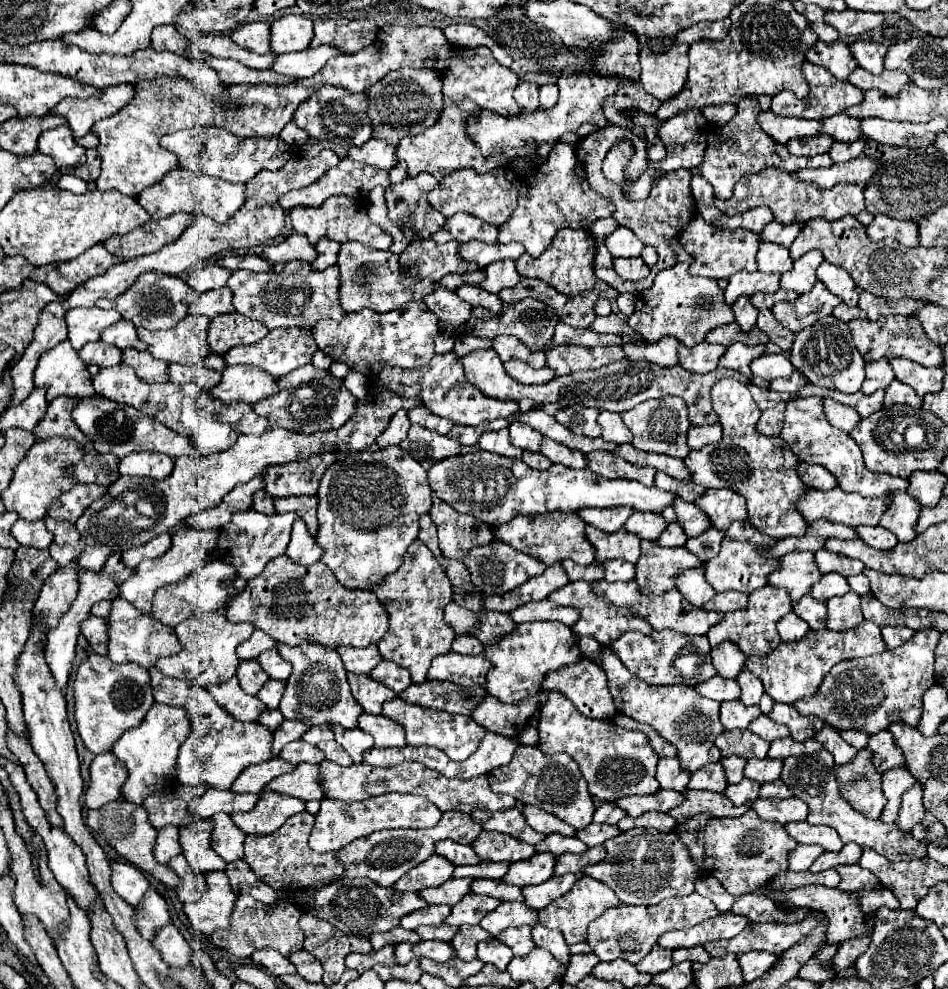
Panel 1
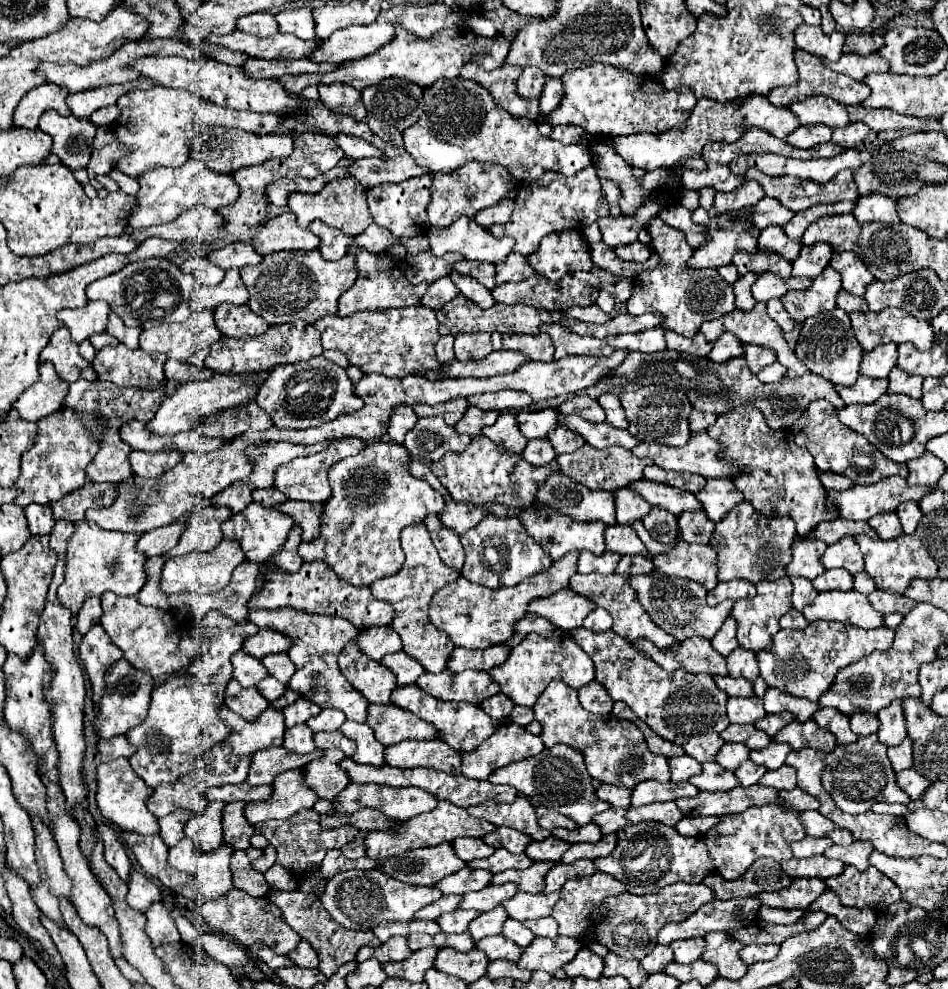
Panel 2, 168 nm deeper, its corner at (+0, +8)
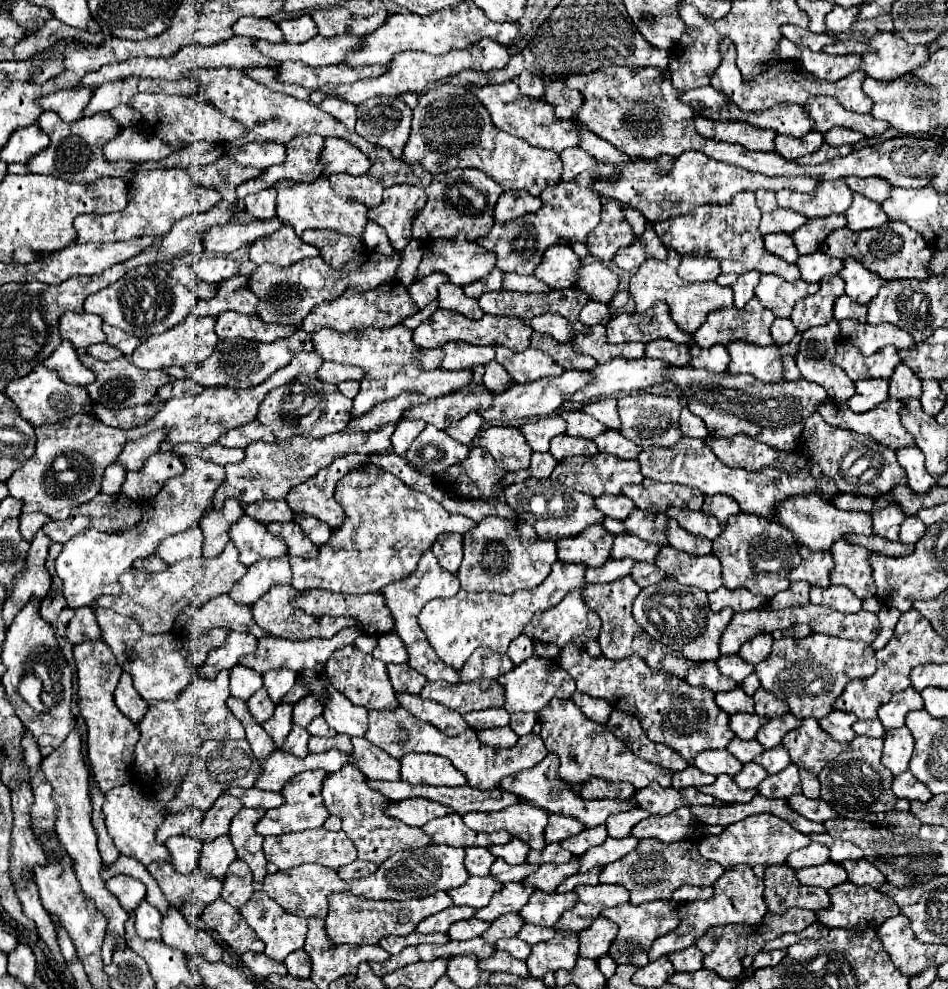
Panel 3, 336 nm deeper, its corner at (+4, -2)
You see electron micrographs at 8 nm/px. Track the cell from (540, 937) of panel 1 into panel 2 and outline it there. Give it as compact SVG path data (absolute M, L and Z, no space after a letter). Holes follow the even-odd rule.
M551 916L539 918L539 920L525 920L523 922L535 936L545 936L545 938L557 938L557 924Z

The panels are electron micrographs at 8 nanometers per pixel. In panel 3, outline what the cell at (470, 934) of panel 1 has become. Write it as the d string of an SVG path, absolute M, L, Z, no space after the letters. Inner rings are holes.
M505 914L503 918L493 920L491 926L489 926L489 930L483 932L481 938L487 944L495 946L495 942L501 940L501 938L513 938L513 936L517 936L517 932L521 930L521 926L523 926L523 920L519 920L517 914Z

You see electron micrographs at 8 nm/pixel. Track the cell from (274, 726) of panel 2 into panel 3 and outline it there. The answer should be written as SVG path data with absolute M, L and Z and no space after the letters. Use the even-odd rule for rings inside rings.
M277 704L275 708L275 714L263 722L263 730L273 738L273 744L275 744L275 750L279 750L289 734L289 730L293 728L293 722L291 722L291 710L293 710L293 704Z

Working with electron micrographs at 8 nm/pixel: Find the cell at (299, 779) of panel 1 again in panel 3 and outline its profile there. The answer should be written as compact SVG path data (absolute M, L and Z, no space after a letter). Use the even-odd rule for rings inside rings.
M347 764L339 768L337 772L327 774L323 780L323 790L321 790L325 808L329 814L335 814L343 820L343 832L349 836L349 840L355 844L359 852L359 860L381 864L387 860L391 854L401 852L401 850L415 850L419 846L427 846L427 834L423 834L421 828L411 828L403 822L395 822L389 816L383 814L383 802L387 802L379 792L371 790L365 784L365 776L353 766Z

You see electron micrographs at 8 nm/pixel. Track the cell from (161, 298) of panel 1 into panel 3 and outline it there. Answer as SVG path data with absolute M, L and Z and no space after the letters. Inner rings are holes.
M151 264L129 270L115 284L87 296L85 312L97 314L103 318L103 322L145 340L153 334L161 334L177 326L191 312L195 300L197 300L195 294L187 286L181 286L179 282L171 280L161 266Z

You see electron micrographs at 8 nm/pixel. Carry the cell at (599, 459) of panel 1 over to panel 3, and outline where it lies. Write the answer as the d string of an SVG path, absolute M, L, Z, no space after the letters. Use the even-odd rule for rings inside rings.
M611 454L565 458L563 462L557 464L557 468L551 474L551 480L557 480L557 482L571 486L573 490L589 494L593 498L597 498L601 494L621 494L621 488L625 484L640 484L644 479L637 460L621 460L621 458L615 458Z

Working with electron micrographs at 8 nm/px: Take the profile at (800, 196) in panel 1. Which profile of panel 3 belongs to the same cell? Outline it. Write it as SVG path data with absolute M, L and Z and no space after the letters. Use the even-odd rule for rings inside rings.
M845 178L827 180L815 194L799 194L791 190L777 192L777 204L781 208L791 208L805 218L819 218L829 214L843 214L851 206L851 190Z

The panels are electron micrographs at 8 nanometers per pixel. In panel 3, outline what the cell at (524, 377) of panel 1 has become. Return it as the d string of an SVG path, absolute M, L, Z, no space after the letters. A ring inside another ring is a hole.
M403 324L393 326L391 330L365 328L365 330L337 332L331 328L321 328L321 330L313 332L311 336L313 336L315 352L323 360L351 364L351 366L359 366L363 370L361 390L353 400L353 410L351 410L353 416L359 416L359 414L371 410L371 406L375 406L377 402L389 400L403 392L419 392L429 398L439 398L439 396L463 390L473 380L471 370L459 370L459 372L449 372L443 368L425 370L419 364L419 360L415 358L417 354L423 352L423 348L413 342L413 330L405 328Z

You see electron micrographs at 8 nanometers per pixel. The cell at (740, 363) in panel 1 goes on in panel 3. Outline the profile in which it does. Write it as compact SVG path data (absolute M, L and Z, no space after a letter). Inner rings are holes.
M715 344L711 348L691 346L691 364L693 368L705 368L711 372L725 372L729 366L729 354L723 344Z

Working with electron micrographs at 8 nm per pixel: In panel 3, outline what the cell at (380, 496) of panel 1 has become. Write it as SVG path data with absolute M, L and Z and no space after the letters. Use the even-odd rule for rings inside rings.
M371 462L345 474L337 482L335 498L345 510L345 522L333 530L333 534L331 528L317 518L305 514L295 516L307 536L311 536L317 546L323 544L315 558L289 558L293 570L291 586L299 592L311 588L343 594L377 592L407 576L419 562L419 554L433 546L433 540L441 532L465 534L475 526L471 518L449 514L439 502L431 500L427 494L411 490L391 472L385 472Z

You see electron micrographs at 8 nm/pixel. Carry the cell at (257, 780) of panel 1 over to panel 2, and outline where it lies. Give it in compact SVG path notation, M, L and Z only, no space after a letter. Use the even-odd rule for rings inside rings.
M267 748L259 750L253 754L253 762L249 768L247 782L251 786L261 786L261 784L273 784L273 780L287 770L303 768L311 760L317 760L323 756L323 750L315 750L311 754L291 754L285 748Z

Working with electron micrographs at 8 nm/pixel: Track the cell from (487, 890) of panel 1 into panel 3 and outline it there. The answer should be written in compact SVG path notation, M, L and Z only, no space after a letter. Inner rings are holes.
M571 858L571 862L567 862L567 864L543 864L529 878L525 878L525 882L529 886L533 886L535 890L553 894L555 886L559 886L561 880L565 880L567 876L573 876L577 872L577 868L579 868L577 860L579 858Z

